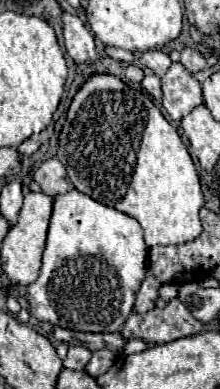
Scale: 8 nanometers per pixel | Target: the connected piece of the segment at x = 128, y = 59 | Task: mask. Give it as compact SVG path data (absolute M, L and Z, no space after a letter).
M105 46L105 51L108 56L116 61L126 64L131 64L134 61L134 54L129 51L111 46Z

